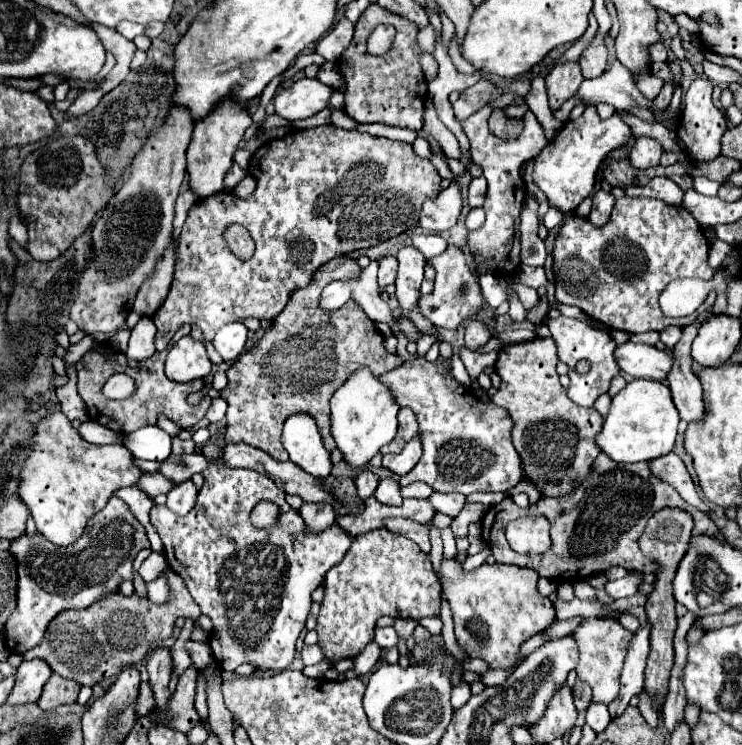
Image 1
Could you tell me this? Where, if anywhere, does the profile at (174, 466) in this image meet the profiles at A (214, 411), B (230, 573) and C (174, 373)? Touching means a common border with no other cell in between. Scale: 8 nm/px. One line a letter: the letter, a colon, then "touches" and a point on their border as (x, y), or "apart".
A: apart
B: touches (209, 464)
C: apart

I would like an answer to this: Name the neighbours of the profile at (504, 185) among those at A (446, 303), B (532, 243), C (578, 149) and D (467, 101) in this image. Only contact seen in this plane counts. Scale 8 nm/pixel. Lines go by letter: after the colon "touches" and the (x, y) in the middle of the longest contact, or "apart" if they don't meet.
A: touches (474, 272)
B: touches (519, 228)
C: touches (542, 150)
D: touches (474, 112)

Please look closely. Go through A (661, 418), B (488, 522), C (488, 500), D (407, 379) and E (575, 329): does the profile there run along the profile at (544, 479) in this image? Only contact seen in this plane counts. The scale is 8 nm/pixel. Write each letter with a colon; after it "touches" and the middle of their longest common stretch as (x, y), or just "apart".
A: touches (598, 434)
B: touches (576, 485)
C: apart
D: touches (511, 436)
E: touches (576, 402)

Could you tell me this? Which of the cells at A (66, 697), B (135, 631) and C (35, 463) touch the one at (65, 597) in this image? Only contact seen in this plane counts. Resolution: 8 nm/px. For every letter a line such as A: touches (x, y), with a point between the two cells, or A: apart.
A: apart
B: touches (67, 610)
C: touches (81, 532)

